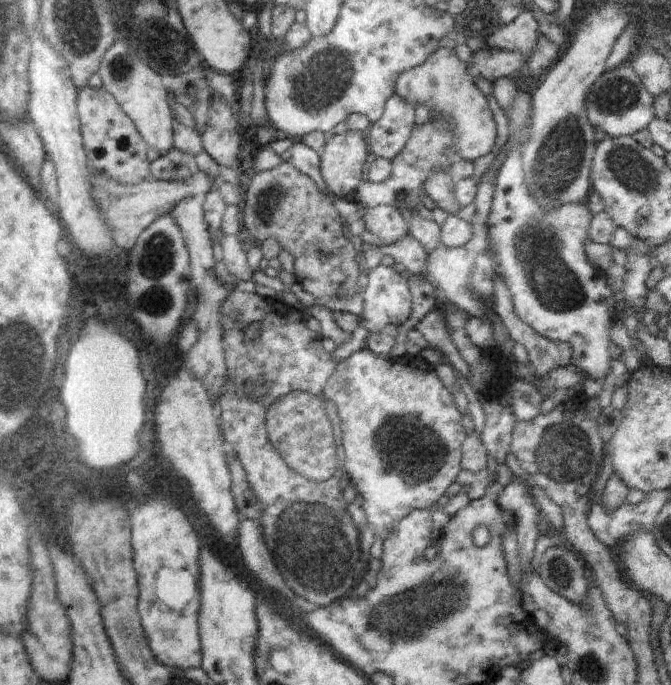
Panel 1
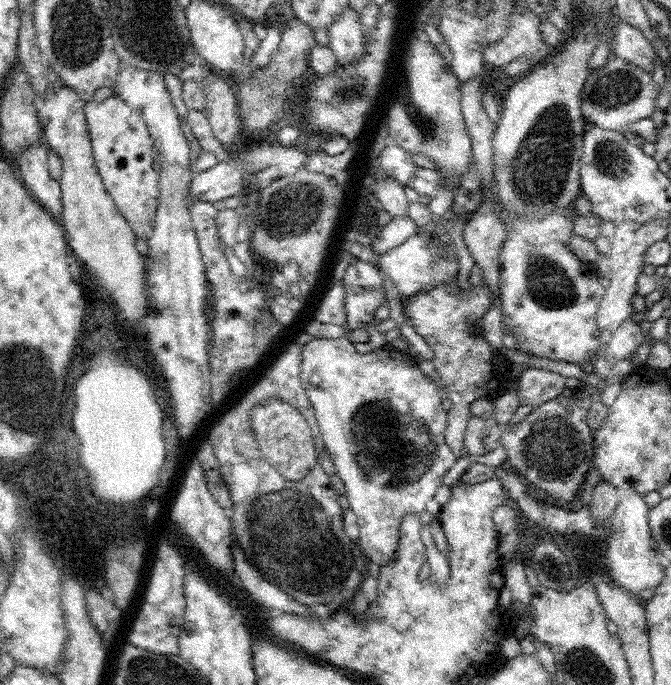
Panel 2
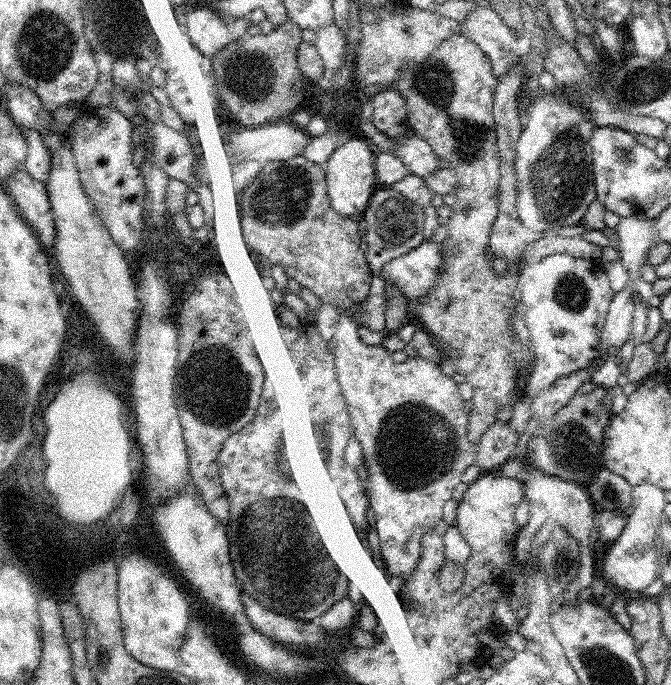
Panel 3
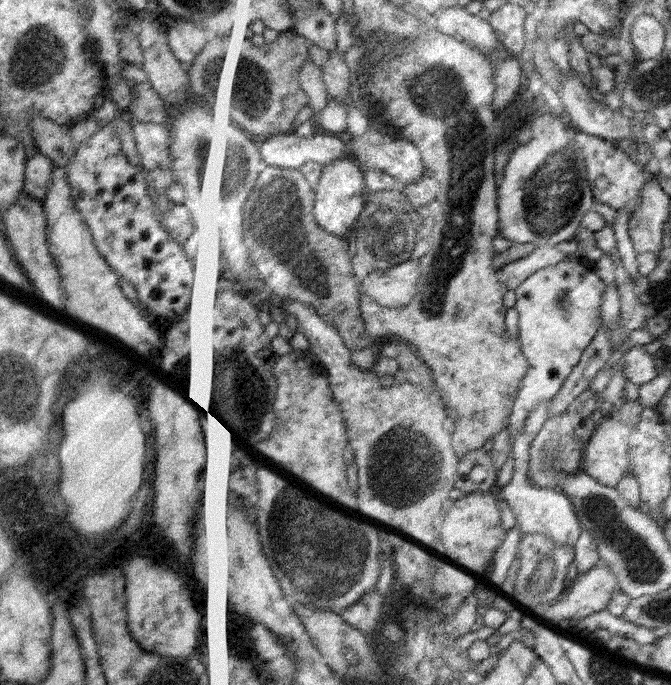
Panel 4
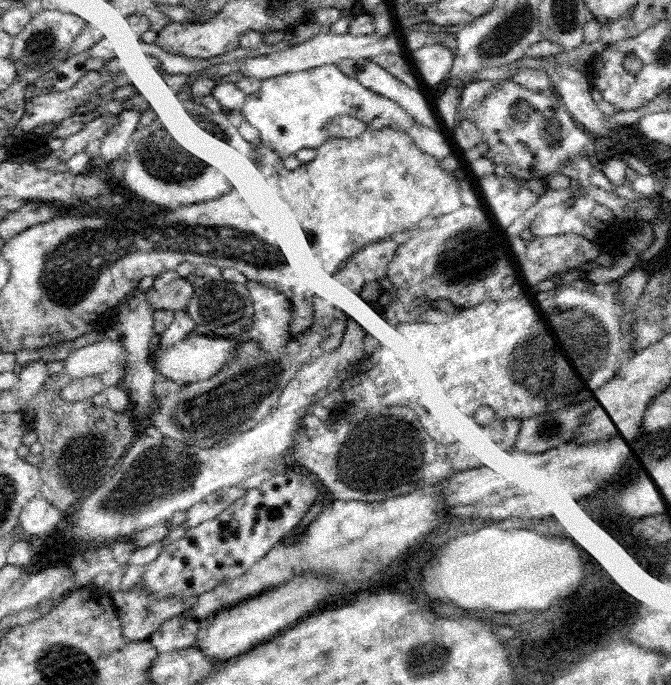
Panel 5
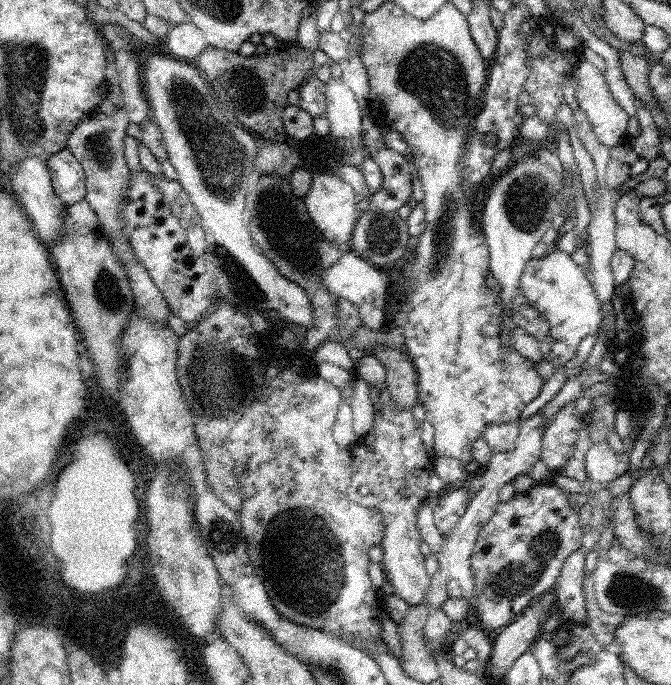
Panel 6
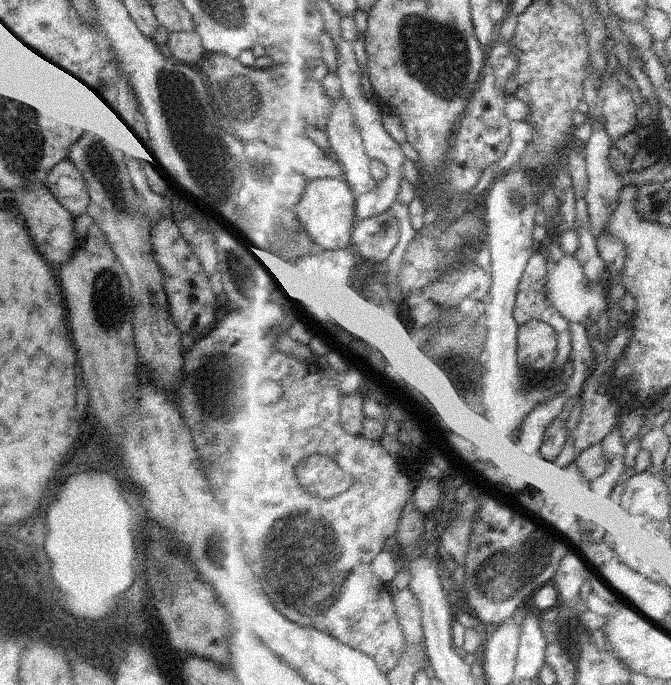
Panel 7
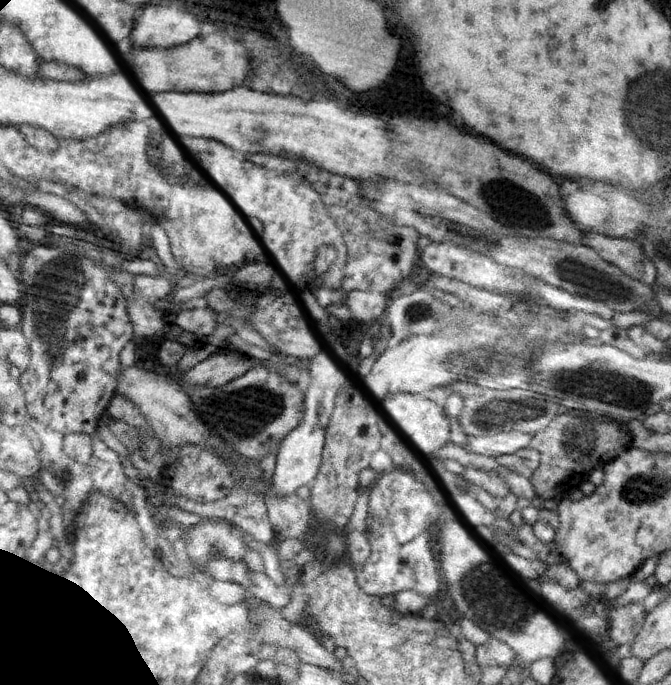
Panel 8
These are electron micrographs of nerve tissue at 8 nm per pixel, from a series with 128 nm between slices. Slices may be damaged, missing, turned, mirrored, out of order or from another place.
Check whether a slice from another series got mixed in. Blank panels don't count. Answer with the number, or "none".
none

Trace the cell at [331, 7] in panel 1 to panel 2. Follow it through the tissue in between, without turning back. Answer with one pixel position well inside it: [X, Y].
[347, 44]

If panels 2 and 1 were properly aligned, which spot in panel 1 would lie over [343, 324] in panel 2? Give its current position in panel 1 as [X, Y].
[365, 334]

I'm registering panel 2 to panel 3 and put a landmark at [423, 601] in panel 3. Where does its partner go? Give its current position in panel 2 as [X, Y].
[411, 602]

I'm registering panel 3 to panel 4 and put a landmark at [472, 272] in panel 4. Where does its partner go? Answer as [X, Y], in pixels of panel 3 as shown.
[482, 260]

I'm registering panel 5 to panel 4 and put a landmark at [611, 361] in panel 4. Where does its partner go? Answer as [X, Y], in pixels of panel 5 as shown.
[358, 45]

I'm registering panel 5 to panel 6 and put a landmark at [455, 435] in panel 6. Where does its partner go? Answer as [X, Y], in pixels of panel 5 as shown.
[445, 199]

